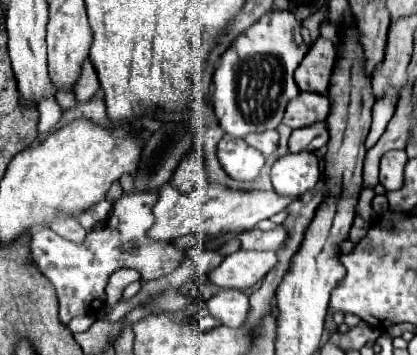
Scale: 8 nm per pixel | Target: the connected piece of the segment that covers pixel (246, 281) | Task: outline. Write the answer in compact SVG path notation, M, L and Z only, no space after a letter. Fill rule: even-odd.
M244 253L228 255L208 277L214 285L224 289L248 289L262 281L278 263L276 253Z

